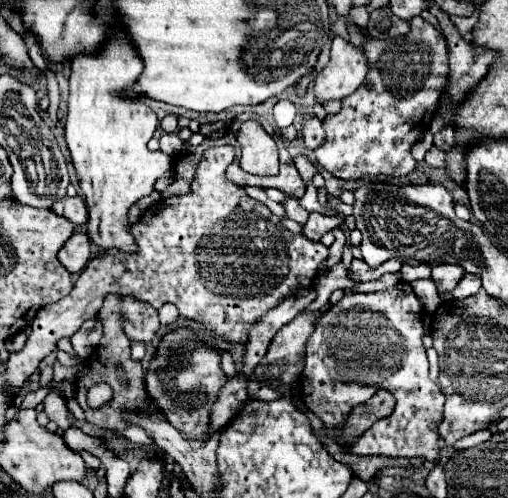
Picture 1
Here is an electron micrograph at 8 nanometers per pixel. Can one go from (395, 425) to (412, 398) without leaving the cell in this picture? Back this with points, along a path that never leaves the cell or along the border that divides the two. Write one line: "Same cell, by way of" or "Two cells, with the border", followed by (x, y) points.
Same cell, by way of (394, 418)

